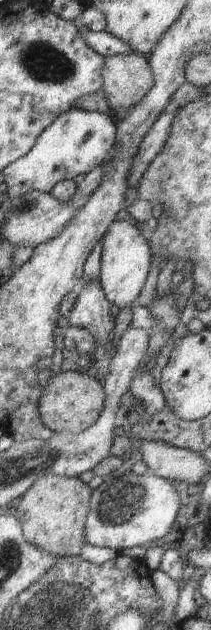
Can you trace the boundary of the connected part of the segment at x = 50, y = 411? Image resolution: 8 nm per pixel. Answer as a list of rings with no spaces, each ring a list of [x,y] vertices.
[[[71,370],[60,371],[48,380],[40,396],[40,416],[44,424],[56,433],[80,434],[99,421],[106,401],[107,390],[96,377]]]

